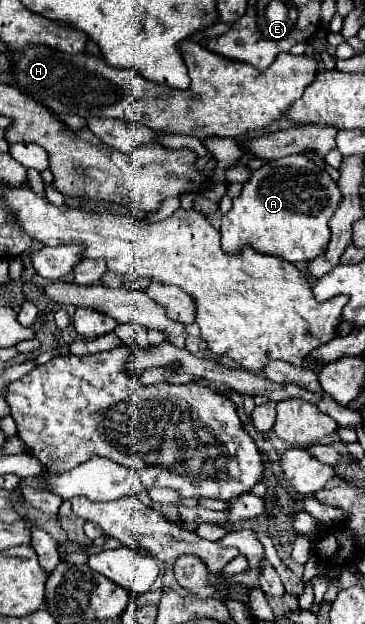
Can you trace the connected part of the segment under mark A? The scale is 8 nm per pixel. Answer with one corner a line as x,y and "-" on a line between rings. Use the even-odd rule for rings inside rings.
287,155
281,159
267,161
261,169
251,173
251,179
243,183
243,191
239,197
233,199
233,207
229,213
223,215
221,221
221,245
223,251
235,253
243,245
251,245
259,253
277,255
289,263
307,263
325,253
329,241
331,241
331,229
329,219
337,211
341,203
341,191
337,181
331,179
331,175
317,167
309,157
305,155

